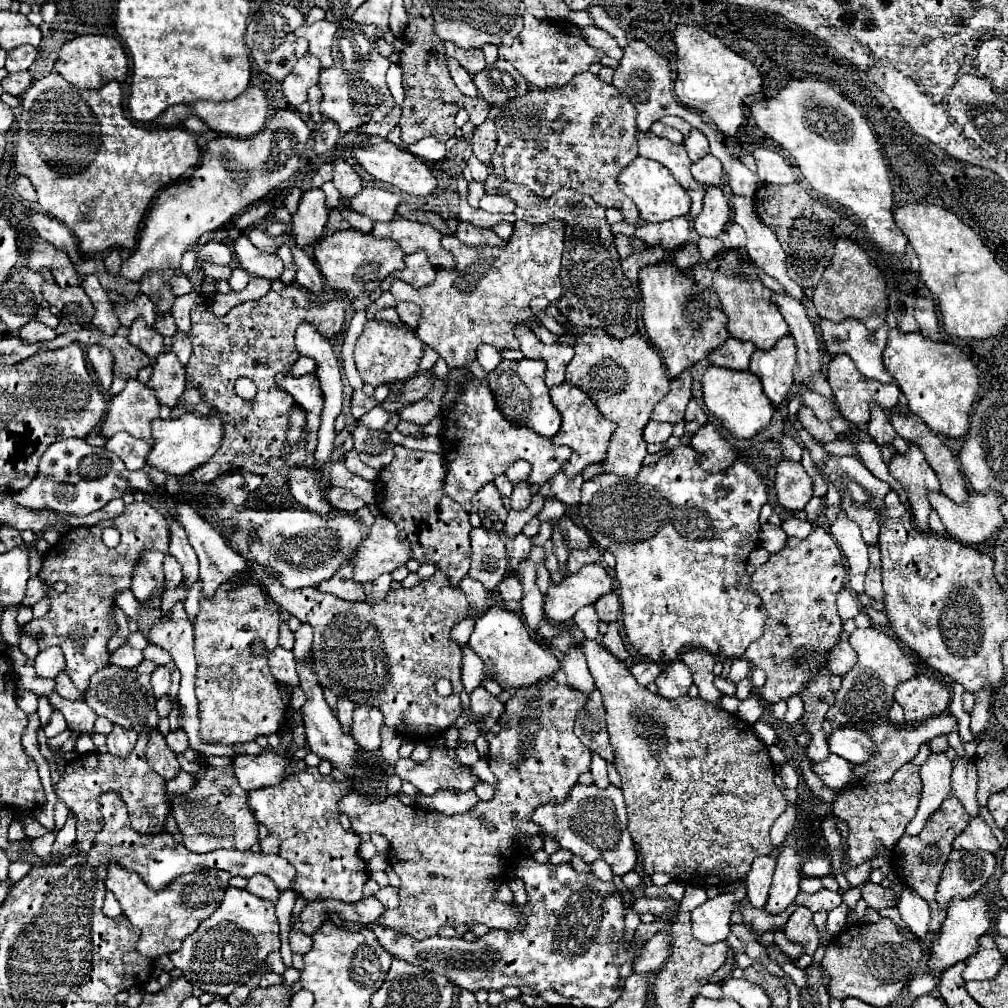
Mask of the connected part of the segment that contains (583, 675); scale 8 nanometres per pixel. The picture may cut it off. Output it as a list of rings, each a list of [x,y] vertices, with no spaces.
[[[571,648],[561,660],[559,660],[561,668],[553,674],[555,682],[561,682],[561,684],[567,684],[567,686],[573,686],[585,694],[591,694],[591,690],[595,688],[595,682],[593,682],[593,676],[587,668],[587,660],[585,660],[585,654],[575,648]]]

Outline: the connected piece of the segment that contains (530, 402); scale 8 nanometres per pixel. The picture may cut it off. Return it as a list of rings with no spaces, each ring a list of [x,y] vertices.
[[[503,360],[493,372],[487,376],[489,388],[493,392],[493,398],[501,410],[501,414],[515,426],[527,426],[533,432],[553,438],[561,428],[561,416],[557,408],[551,404],[549,388],[545,384],[545,362],[543,360]]]

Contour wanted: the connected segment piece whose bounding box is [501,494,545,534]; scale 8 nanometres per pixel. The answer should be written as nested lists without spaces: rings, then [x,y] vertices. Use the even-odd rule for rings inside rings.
[[[535,494],[535,496],[533,496],[533,502],[531,502],[531,506],[529,506],[527,510],[521,510],[521,512],[509,510],[507,520],[505,520],[501,532],[505,532],[505,534],[519,534],[519,532],[523,530],[523,526],[525,526],[533,516],[537,516],[537,512],[543,508],[543,502],[545,502],[543,496]]]

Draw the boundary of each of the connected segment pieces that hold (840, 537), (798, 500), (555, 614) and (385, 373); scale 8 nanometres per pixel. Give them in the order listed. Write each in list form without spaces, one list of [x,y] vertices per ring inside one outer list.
[[[837,518],[835,524],[831,524],[829,532],[833,534],[835,542],[839,544],[847,560],[849,588],[853,588],[855,592],[863,592],[863,580],[869,568],[869,558],[867,558],[867,544],[861,538],[859,526],[849,518]]]
[[[781,460],[777,464],[775,492],[783,508],[799,512],[813,498],[813,480],[801,466],[801,462]]]
[[[587,564],[579,572],[569,574],[559,584],[551,584],[545,594],[545,618],[557,624],[569,622],[583,606],[613,590],[613,580],[599,564]]]
[[[367,320],[357,344],[355,344],[355,364],[361,378],[371,386],[391,384],[395,380],[407,378],[417,372],[419,360],[423,356],[423,342],[415,332],[407,332],[397,324]]]

